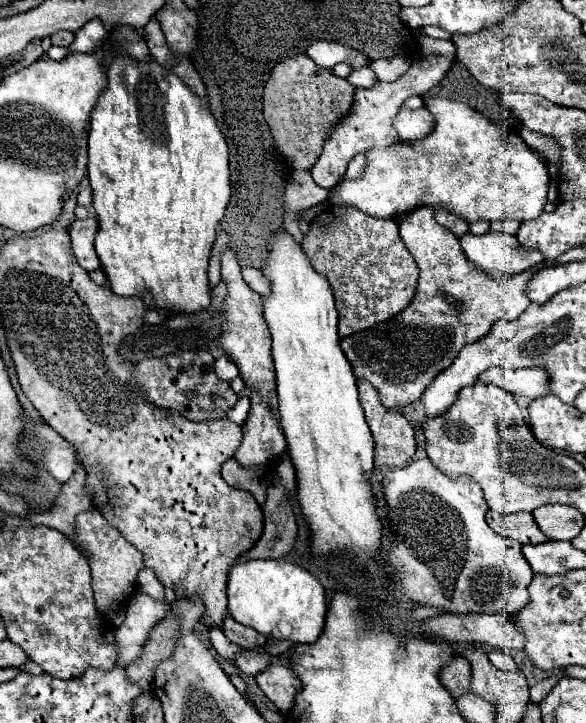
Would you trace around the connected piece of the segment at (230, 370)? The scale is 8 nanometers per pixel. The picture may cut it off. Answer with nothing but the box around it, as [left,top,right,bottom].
[214,356,238,382]

